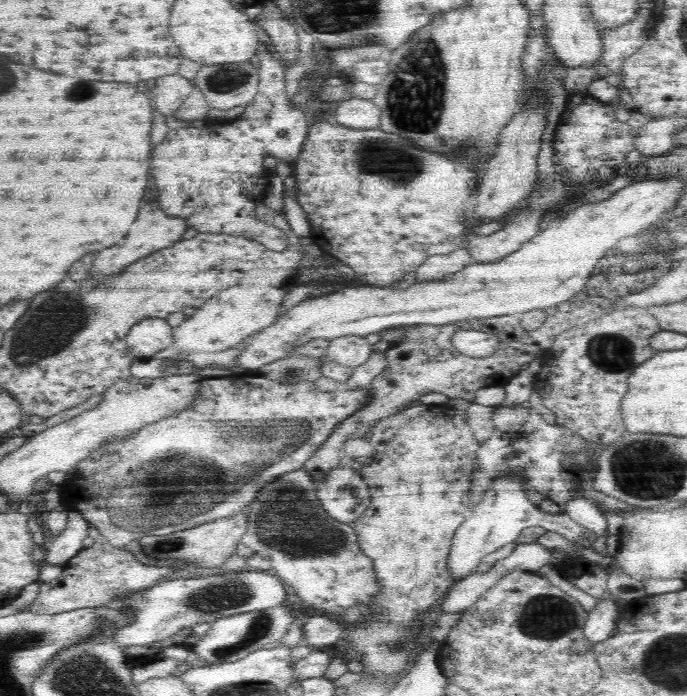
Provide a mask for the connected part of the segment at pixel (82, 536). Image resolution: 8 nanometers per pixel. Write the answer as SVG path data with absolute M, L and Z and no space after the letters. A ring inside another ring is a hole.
M70 512L69 516L66 528L53 541L52 554L60 559L76 555L86 548L83 542L90 535L90 524L78 512Z

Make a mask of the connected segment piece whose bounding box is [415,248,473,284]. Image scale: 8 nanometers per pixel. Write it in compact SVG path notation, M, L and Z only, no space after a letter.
M460 248L452 254L431 256L426 258L424 264L415 272L415 283L442 282L472 263L471 254L466 248Z

